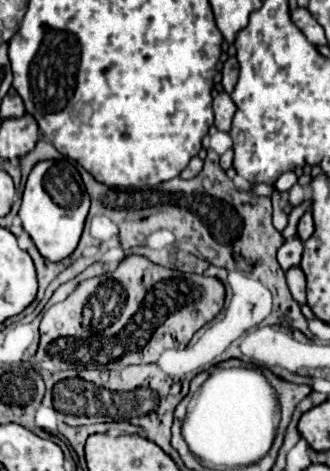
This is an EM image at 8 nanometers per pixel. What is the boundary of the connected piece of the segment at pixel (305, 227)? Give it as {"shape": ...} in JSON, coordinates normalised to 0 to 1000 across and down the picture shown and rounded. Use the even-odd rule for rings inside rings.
{"shape":[[[927,448],[927,452],[909,461],[909,469],[903,469],[903,503],[909,503],[915,512],[927,512],[945,495],[952,495],[945,452],[939,452],[939,448]]]}

